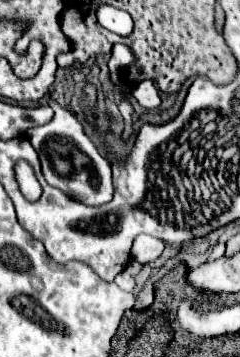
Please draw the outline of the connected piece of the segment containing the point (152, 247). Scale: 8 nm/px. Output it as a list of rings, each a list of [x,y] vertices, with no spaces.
[[[139,237],[139,241],[133,243],[133,249],[131,249],[131,255],[135,261],[139,263],[153,263],[155,259],[161,257],[165,249],[165,243],[159,241],[159,239],[153,239],[153,237]]]

